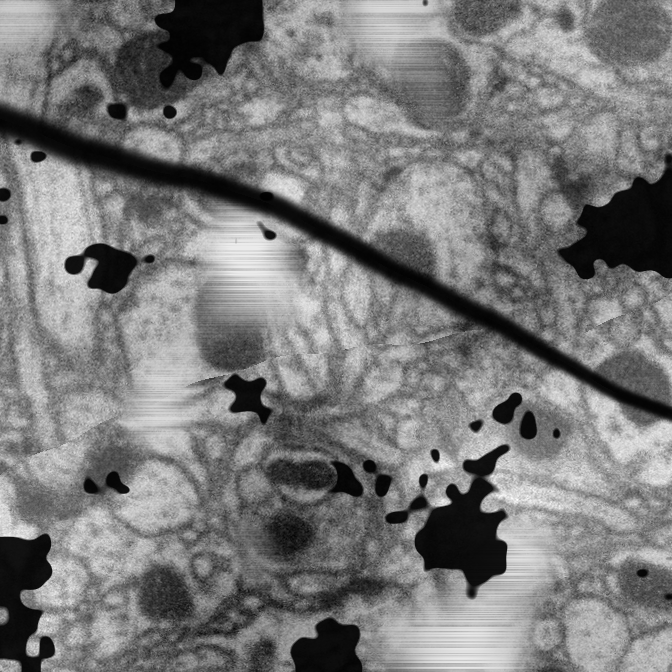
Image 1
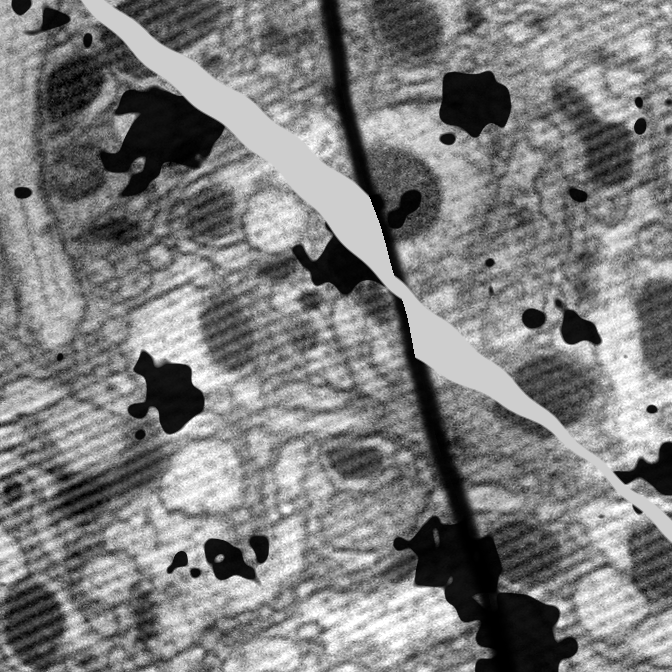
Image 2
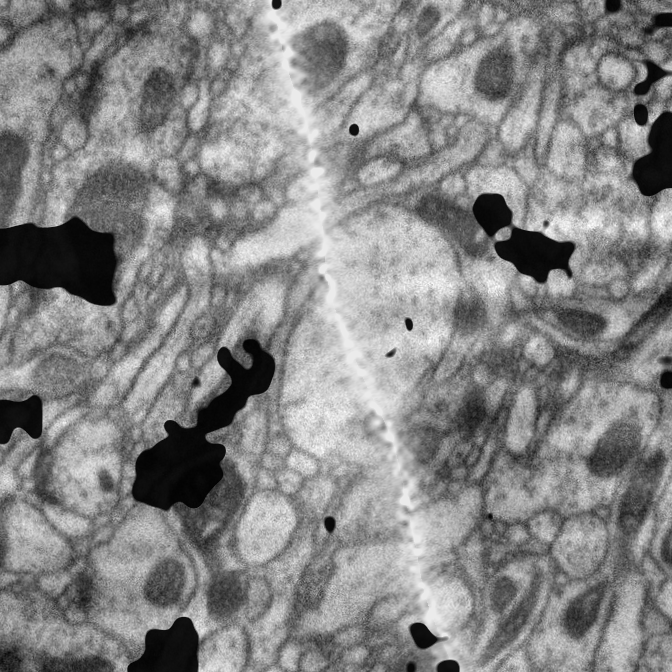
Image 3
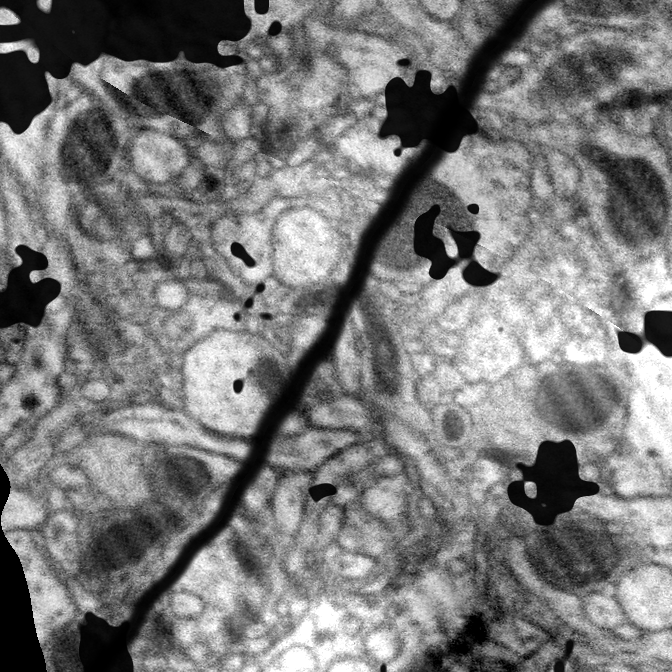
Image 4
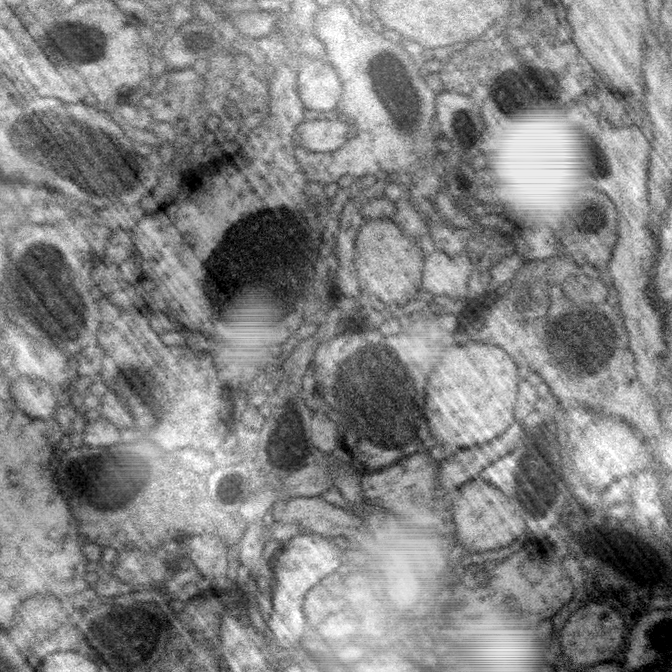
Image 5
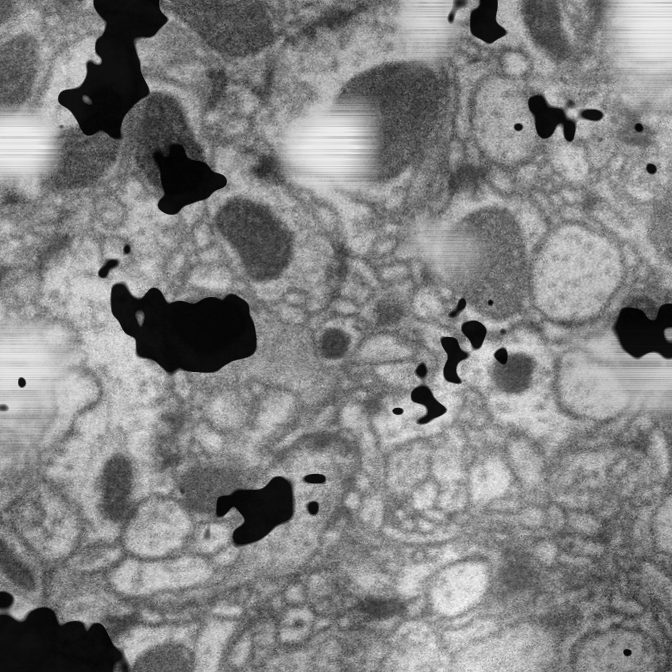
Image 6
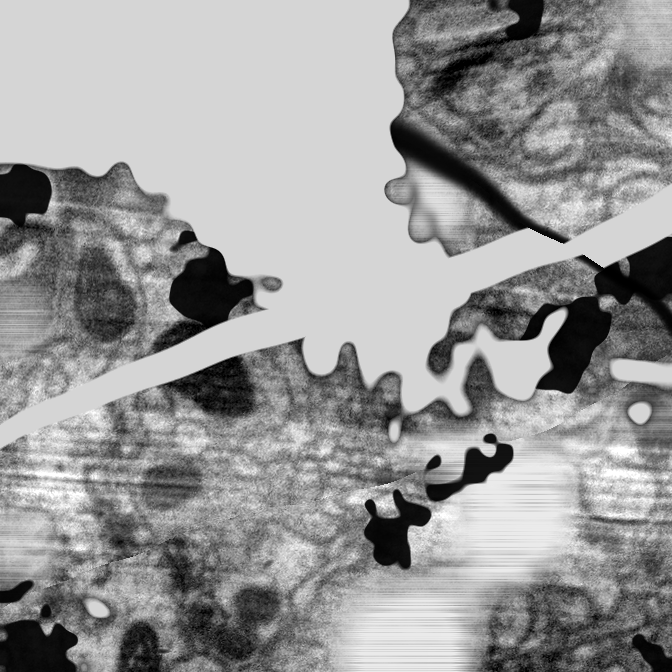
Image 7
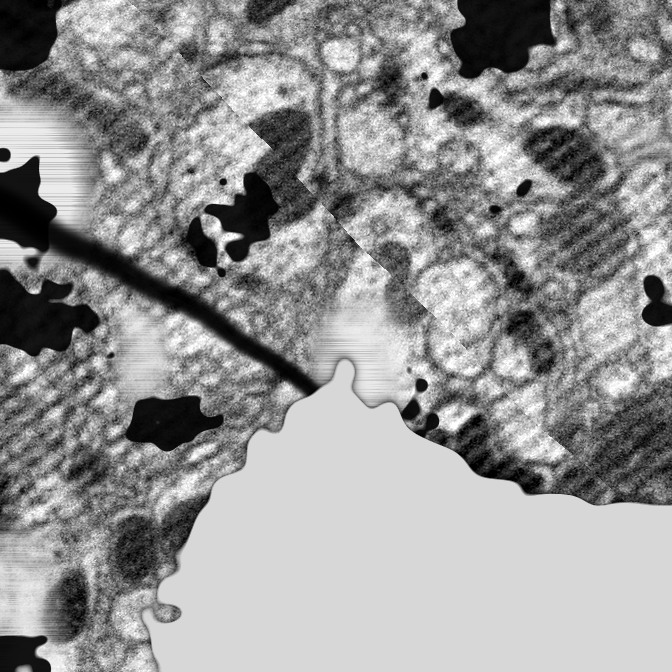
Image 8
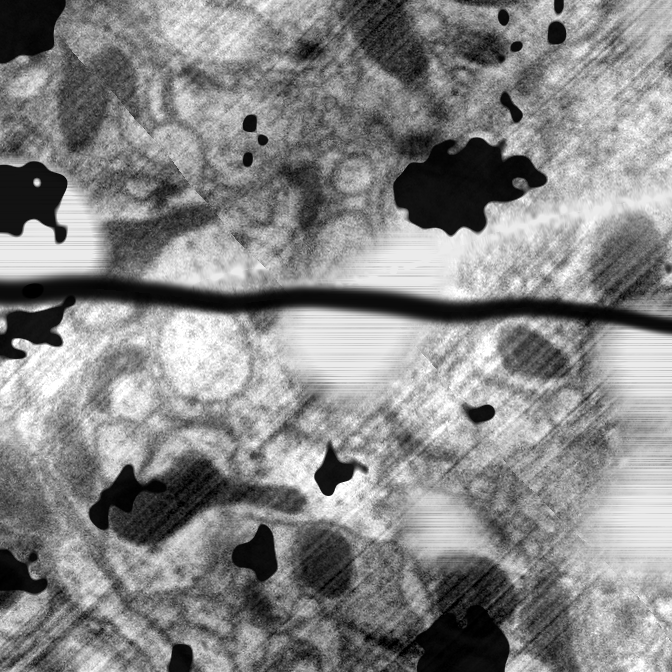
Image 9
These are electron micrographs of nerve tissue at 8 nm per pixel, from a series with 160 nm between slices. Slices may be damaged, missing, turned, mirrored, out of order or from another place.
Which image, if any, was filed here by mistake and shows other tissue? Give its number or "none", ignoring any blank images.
3

